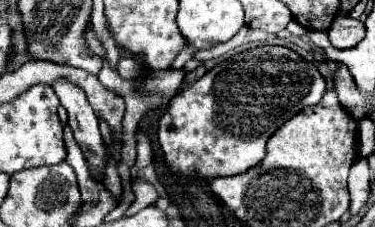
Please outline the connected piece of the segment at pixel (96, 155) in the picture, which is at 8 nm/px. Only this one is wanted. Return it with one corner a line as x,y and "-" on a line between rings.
57,80
53,90
69,114
69,128
73,130
73,136
87,158
89,170
99,174
97,180
101,182
107,166
107,146
101,138
97,116
93,114
85,94
77,86
71,86
71,82

